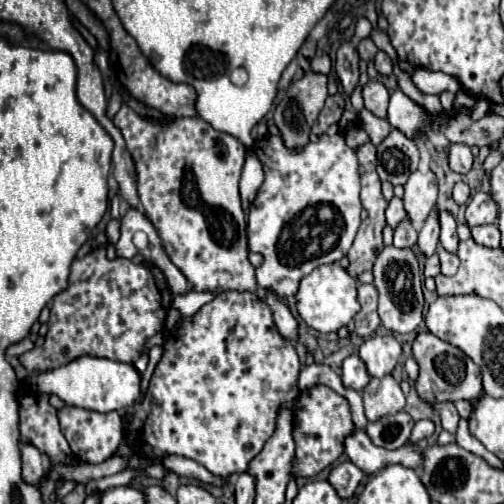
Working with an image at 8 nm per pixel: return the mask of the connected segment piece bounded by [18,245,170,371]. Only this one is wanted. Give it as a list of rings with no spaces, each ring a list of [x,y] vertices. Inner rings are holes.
[[[102,245],[92,249],[84,259],[74,259],[70,267],[68,289],[58,293],[50,307],[48,333],[44,339],[44,345],[34,347],[28,353],[22,353],[18,359],[26,371],[48,371],[48,369],[66,365],[82,355],[134,363],[142,355],[144,343],[150,337],[154,337],[156,331],[162,329],[168,309],[170,309],[170,289],[166,285],[164,273],[158,267],[136,265],[130,259],[122,259],[122,257],[116,257],[114,261],[110,261],[106,257],[106,247]]]

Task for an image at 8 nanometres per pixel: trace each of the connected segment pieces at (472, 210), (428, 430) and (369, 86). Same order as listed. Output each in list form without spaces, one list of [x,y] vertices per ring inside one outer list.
[[[478,191],[468,207],[466,207],[466,213],[464,213],[464,219],[466,219],[466,225],[472,229],[476,225],[486,225],[486,223],[496,223],[498,219],[498,209],[496,209],[496,203],[494,199],[484,193],[484,191]]]
[[[420,420],[415,423],[407,444],[417,444],[420,440],[433,435],[435,425],[431,420]]]
[[[368,81],[362,87],[362,97],[364,97],[364,105],[368,111],[372,111],[376,117],[386,117],[386,107],[388,107],[388,89],[380,83],[380,81]]]

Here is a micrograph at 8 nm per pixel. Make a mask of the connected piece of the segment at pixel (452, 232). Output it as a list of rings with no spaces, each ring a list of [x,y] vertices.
[[[442,209],[442,211],[438,211],[438,221],[440,221],[440,243],[442,243],[442,247],[450,253],[456,253],[458,251],[456,219],[452,217],[450,211]]]

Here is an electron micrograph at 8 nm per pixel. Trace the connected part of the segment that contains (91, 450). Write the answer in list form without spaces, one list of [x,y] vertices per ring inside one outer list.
[[[64,405],[62,409],[58,409],[58,421],[60,421],[60,429],[72,449],[72,455],[84,463],[106,461],[108,457],[112,457],[116,453],[118,445],[124,439],[124,423],[122,423],[122,415],[118,411],[98,413],[98,411]]]

